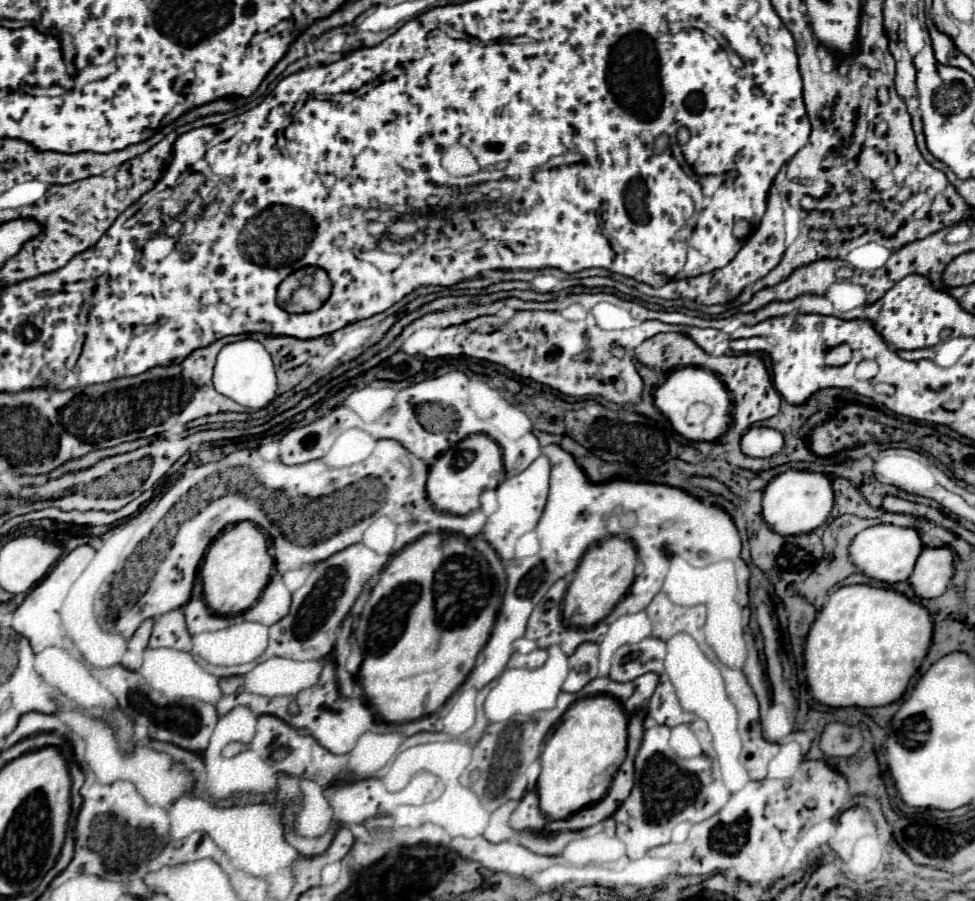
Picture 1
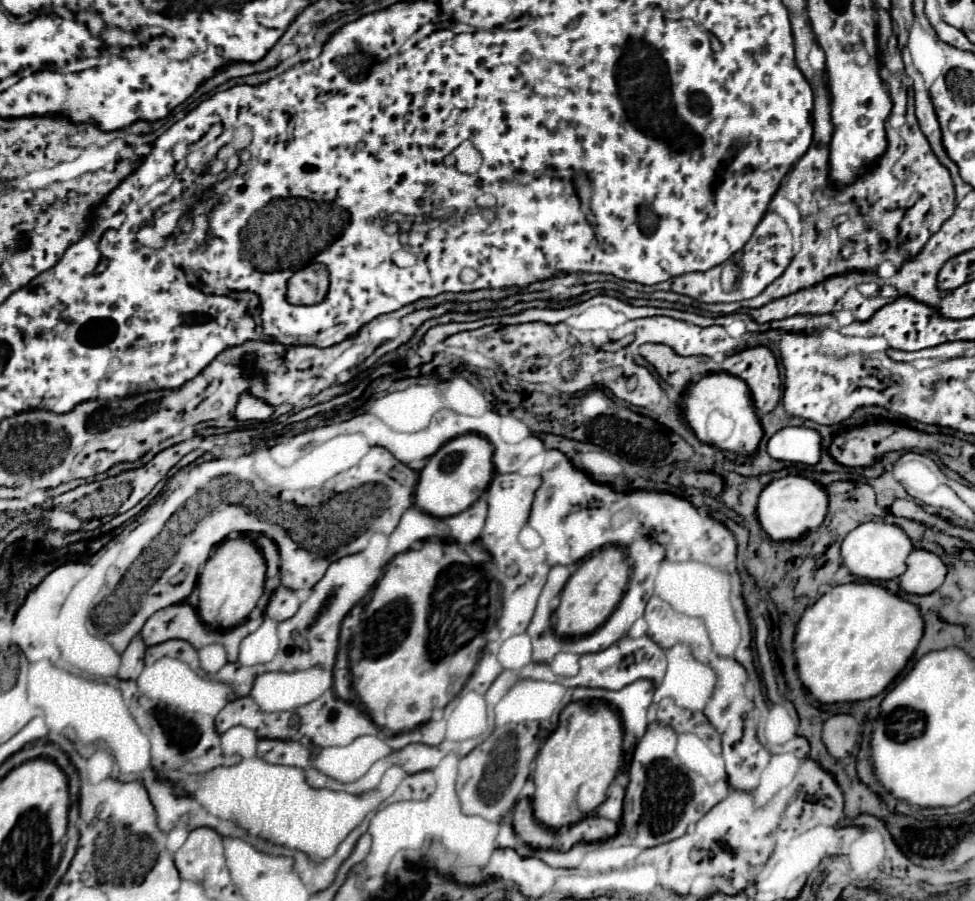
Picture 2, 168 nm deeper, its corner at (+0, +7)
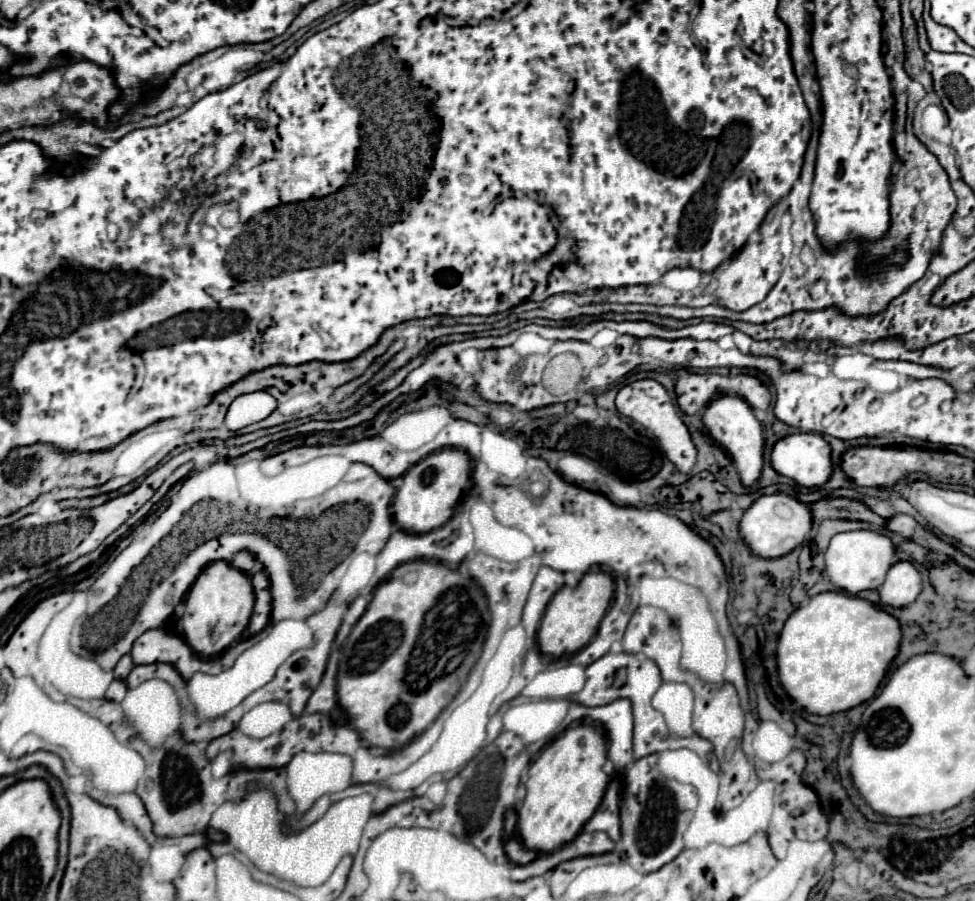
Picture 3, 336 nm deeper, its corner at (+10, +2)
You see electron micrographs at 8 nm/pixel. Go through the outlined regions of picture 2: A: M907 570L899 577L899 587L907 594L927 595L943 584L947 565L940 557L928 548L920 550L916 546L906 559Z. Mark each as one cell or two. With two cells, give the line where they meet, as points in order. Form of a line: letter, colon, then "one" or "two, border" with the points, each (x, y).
A: one

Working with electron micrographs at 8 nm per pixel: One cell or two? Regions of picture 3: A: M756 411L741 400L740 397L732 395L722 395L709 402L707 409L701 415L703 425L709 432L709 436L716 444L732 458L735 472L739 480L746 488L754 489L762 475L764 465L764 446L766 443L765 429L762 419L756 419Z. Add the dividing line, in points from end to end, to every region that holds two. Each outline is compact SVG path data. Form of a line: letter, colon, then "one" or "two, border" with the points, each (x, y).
A: one

